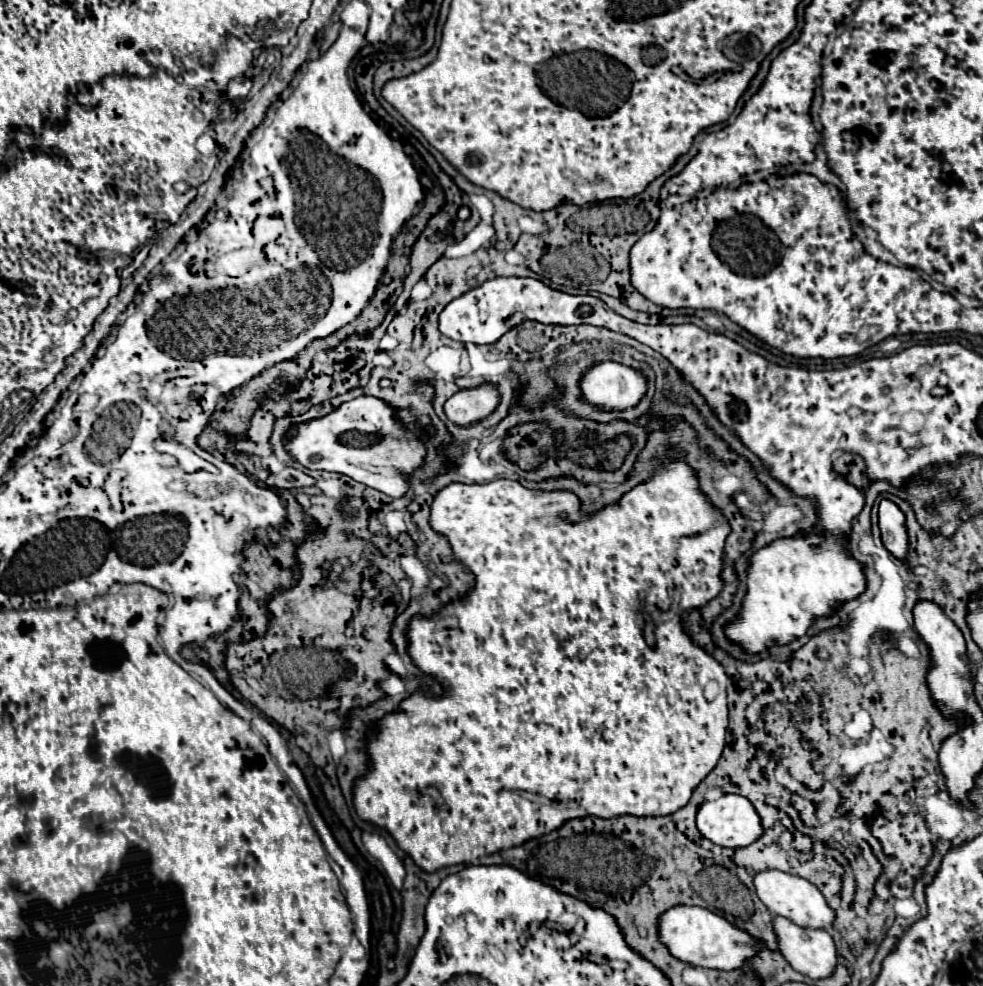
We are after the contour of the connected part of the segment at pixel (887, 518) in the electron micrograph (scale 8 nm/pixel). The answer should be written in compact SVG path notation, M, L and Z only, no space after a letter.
M880 499L878 527L880 527L880 535L882 535L882 543L884 543L886 551L892 553L898 561L906 561L906 557L908 557L906 515L894 501Z

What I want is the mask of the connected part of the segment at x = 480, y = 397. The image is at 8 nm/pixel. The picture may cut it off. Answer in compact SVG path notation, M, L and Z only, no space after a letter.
M482 383L478 387L464 387L464 389L458 389L444 403L444 413L448 421L452 421L454 425L470 427L490 417L492 411L496 411L500 399L502 395L498 393L498 387L494 383Z

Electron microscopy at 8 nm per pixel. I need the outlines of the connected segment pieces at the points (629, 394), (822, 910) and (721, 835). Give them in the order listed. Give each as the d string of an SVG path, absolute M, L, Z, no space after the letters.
M598 361L598 363L592 363L582 373L580 391L582 391L582 399L600 411L626 411L630 407L636 407L644 399L648 389L646 383L648 383L648 377L642 371L636 371L616 361Z
M760 871L754 875L754 887L758 893L758 899L774 913L774 915L782 915L786 919L790 919L792 923L800 925L800 927L814 927L814 929L830 929L832 921L834 921L834 911L828 907L828 903L824 901L822 893L816 889L816 885L812 885L810 881L784 873L784 871Z
M724 793L722 797L718 797L714 801L704 801L696 813L696 827L712 843L730 847L730 849L746 847L762 835L760 817L758 817L756 809L752 807L752 803L746 797L734 795L734 793Z

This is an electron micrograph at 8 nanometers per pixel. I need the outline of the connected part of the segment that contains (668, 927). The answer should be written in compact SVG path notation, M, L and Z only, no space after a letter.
M676 905L666 909L658 919L658 939L672 957L678 961L684 961L688 965L698 967L710 967L710 969L738 969L742 963L756 955L758 945L752 941L752 937L734 925L730 925L724 917L702 909L702 907L688 907L688 905Z

